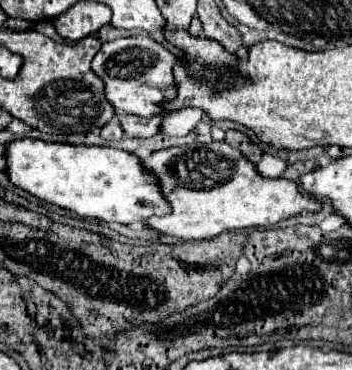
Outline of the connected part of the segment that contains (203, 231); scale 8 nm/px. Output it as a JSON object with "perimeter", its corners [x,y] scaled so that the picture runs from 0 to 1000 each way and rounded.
{"perimeter":[[[634,381],[548,386],[480,397],[429,414],[401,435],[418,468],[435,468],[446,500],[486,554],[486,576],[463,586],[412,592],[418,614],[457,635],[497,635],[531,651],[599,646],[634,624],[690,614],[759,614],[849,570],[906,570],[912,554],[855,527],[844,500],[821,484],[753,484],[673,403]]]}

